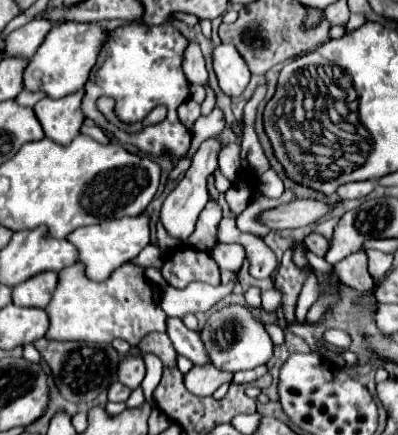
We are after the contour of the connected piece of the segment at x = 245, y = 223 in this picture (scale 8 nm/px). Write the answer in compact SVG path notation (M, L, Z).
M288 188L284 190L284 193L278 199L270 199L261 195L236 218L238 228L240 228L242 232L250 232L250 234L256 234L256 236L266 236L266 234L270 232L270 228L258 220L260 213L281 204L288 203L290 200L294 200L294 198L296 198L294 190L288 190Z

